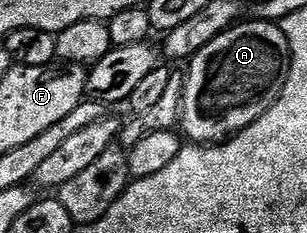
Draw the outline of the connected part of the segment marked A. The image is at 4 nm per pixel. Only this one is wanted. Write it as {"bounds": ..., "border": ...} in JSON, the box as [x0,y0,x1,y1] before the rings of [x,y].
{"bounds":[179,20,289,146],"border":[[[247,20],[219,34],[188,61],[179,123],[186,141],[206,146],[223,144],[254,124],[279,98],[289,73],[285,31],[277,22]]]}

